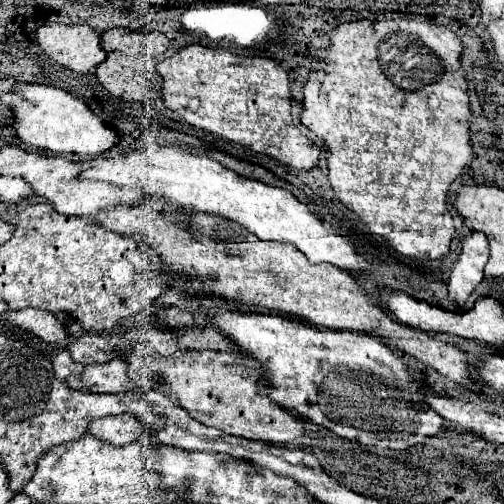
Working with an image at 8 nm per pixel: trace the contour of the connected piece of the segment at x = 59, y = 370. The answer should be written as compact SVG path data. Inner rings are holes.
M66 350L58 352L56 356L52 356L52 368L54 368L54 372L58 374L60 380L68 378L74 372L82 372L82 364L74 362Z

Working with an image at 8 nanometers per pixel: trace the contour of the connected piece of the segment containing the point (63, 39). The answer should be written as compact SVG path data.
M54 24L54 52L46 52L54 62L70 72L90 72L104 62L106 52L100 46L100 36L90 26Z

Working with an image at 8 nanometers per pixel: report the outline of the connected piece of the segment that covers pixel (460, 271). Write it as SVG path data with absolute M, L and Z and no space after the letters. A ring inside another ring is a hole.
M472 232L464 240L462 254L454 264L448 280L450 298L458 306L464 306L468 296L482 282L482 270L486 262L488 262L488 238L482 232Z

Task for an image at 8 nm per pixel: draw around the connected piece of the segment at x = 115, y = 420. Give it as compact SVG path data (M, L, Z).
M122 414L122 416L96 418L94 422L90 422L86 432L94 434L96 438L112 446L126 446L134 442L142 432L146 432L146 426L132 414Z

